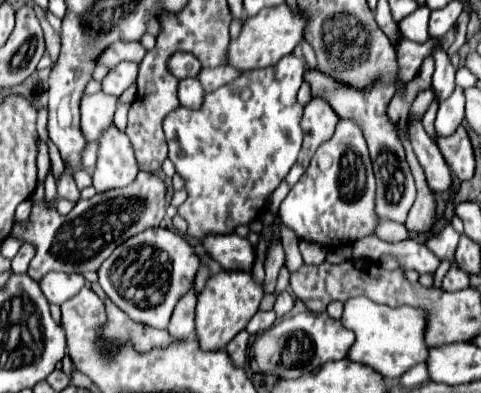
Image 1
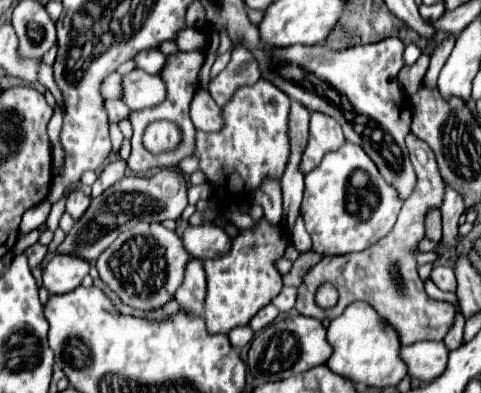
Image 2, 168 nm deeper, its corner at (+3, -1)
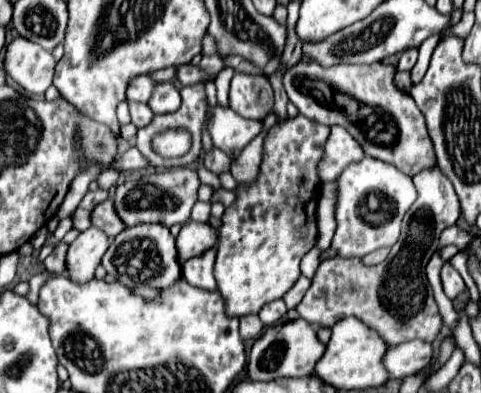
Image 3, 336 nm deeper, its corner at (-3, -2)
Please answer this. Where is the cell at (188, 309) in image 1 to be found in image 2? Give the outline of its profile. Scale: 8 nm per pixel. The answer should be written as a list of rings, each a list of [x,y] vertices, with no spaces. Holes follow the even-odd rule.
[[[189,259],[185,267],[185,279],[183,285],[177,289],[175,299],[181,309],[187,313],[203,313],[205,305],[205,293],[207,293],[207,283],[205,283],[205,271],[203,271],[203,261],[199,259]]]

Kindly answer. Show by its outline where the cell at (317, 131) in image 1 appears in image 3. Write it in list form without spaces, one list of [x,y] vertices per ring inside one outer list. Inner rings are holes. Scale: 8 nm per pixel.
[[[331,126],[327,146],[323,148],[323,158],[319,160],[319,166],[317,166],[319,180],[323,184],[335,182],[335,178],[347,164],[357,162],[363,156],[365,156],[365,152],[357,144],[357,140],[351,138],[351,134],[347,130],[343,130],[343,126]]]

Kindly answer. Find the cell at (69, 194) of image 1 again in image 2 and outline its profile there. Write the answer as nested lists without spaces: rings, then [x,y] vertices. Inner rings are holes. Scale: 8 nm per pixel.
[[[77,189],[77,191],[71,193],[71,197],[67,199],[67,213],[77,221],[77,219],[83,217],[83,213],[85,213],[87,207],[89,207],[89,203],[91,203],[91,197],[83,195],[83,191]]]

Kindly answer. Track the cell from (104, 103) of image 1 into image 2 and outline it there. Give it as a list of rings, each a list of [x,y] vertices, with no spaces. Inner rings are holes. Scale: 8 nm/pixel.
[[[105,101],[105,107],[107,107],[111,121],[119,121],[131,115],[131,109],[123,101]]]

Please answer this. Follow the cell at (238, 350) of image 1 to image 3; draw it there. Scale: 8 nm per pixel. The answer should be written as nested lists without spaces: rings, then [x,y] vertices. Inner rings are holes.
[[[249,314],[247,318],[241,318],[241,324],[239,324],[239,334],[243,340],[251,340],[251,338],[257,338],[259,334],[263,332],[263,324],[261,320],[253,314]]]

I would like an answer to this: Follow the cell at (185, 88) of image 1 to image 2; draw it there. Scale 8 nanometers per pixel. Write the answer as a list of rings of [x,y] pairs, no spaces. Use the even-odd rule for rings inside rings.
[[[199,89],[197,97],[193,97],[191,119],[193,119],[195,129],[205,131],[205,133],[215,133],[225,127],[223,117],[221,117],[221,107],[213,101],[213,97],[205,89]]]

